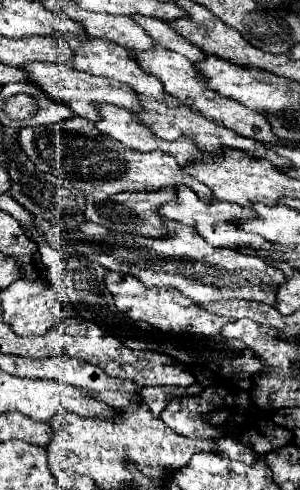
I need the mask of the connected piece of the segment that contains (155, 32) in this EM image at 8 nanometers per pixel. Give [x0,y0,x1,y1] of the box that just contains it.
[130,16,202,62]

